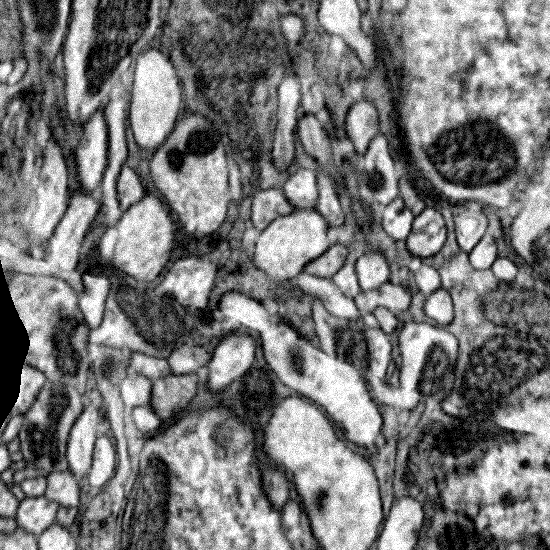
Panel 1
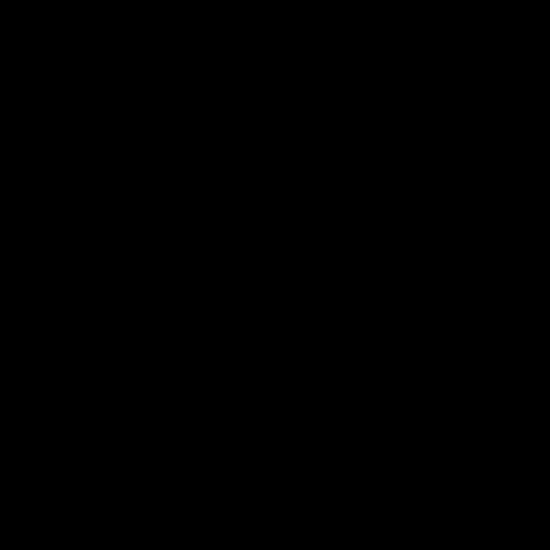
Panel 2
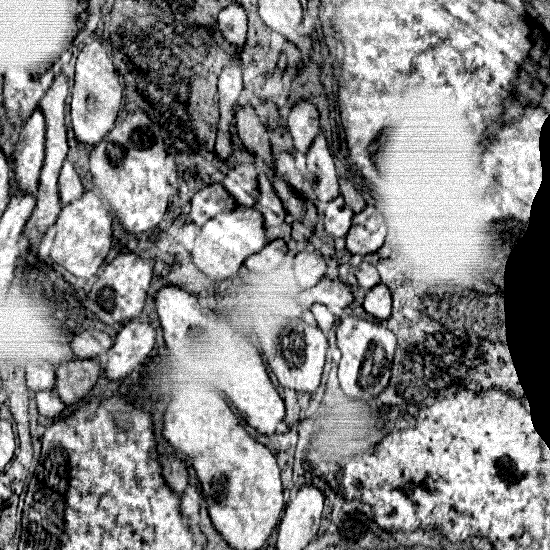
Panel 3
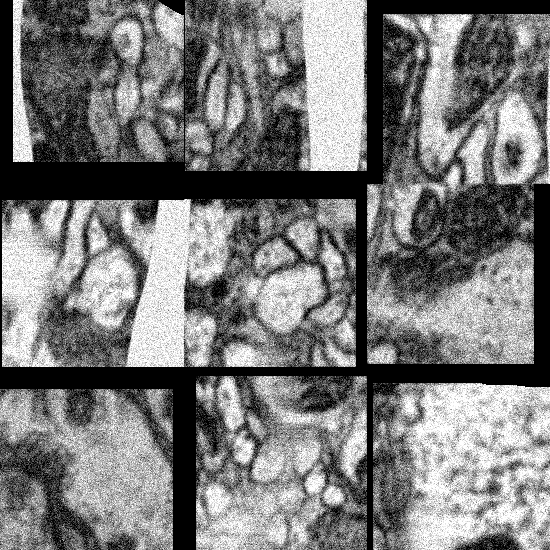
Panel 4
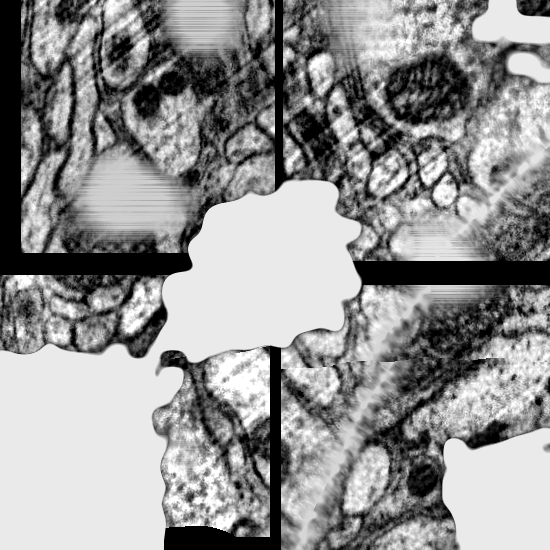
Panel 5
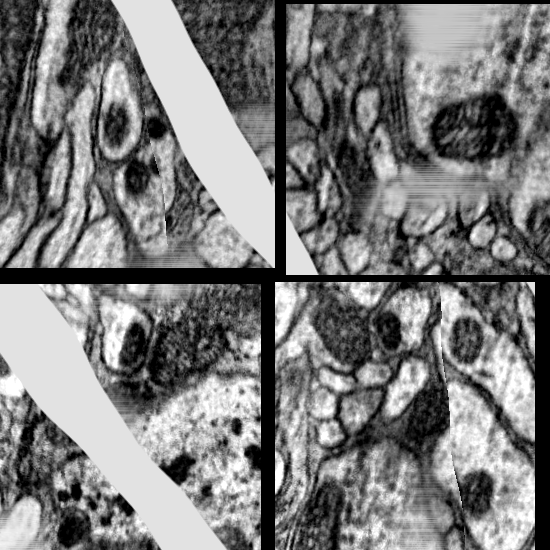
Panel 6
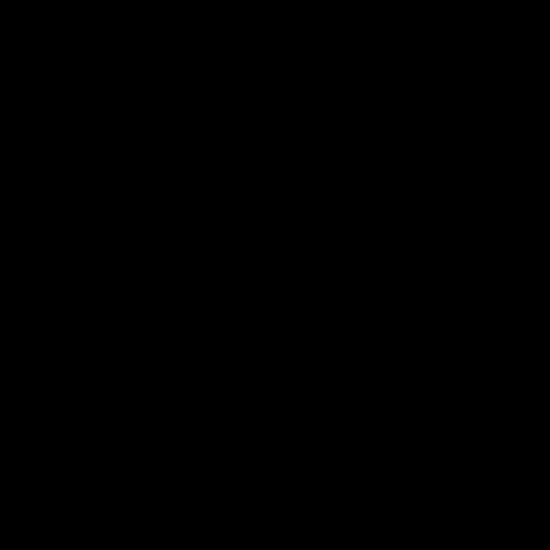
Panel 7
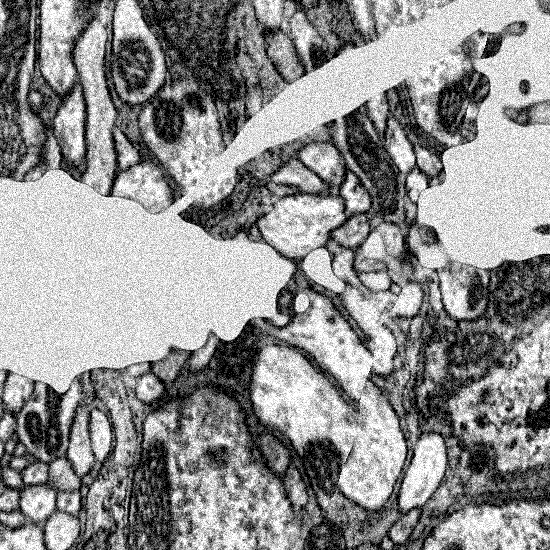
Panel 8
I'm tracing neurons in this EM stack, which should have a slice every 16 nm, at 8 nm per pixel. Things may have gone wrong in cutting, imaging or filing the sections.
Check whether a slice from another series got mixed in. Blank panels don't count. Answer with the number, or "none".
none

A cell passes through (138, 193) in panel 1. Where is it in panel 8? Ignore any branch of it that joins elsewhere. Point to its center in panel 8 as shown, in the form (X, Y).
(128, 155)

